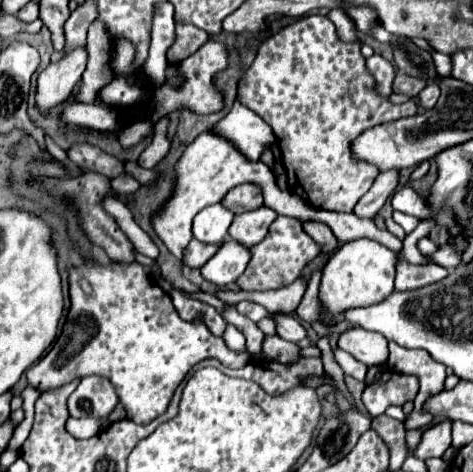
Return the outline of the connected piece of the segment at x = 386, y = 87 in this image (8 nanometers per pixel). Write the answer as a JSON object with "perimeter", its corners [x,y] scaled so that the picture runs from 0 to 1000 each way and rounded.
{"perimeter":[[[789,114],[776,123],[776,144],[789,157],[797,174],[797,191],[805,203],[822,203],[831,195],[831,169],[835,169],[835,144],[822,127],[814,127],[801,114]]]}

